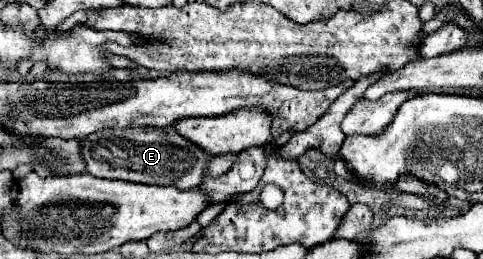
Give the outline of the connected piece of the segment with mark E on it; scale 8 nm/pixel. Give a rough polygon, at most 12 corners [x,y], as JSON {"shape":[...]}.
{"shape":[[174,127],[104,129],[80,149],[90,175],[200,185],[212,155]]}

